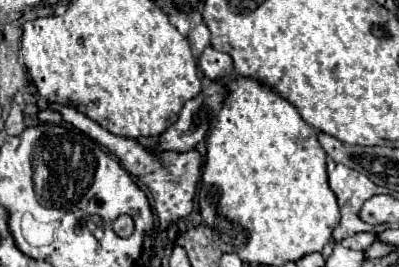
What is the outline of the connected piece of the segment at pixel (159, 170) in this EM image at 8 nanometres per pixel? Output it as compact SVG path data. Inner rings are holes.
M52 103L50 107L54 111L58 111L58 113L62 113L64 121L72 123L76 129L84 131L94 141L98 141L100 145L110 149L120 159L122 167L128 173L136 175L150 189L150 193L154 197L154 205L156 205L156 213L158 213L160 223L170 225L176 219L188 217L192 213L194 195L196 195L196 187L198 187L200 173L202 173L202 157L200 157L198 149L190 149L190 151L184 151L184 153L178 153L178 151L154 151L154 149L148 149L146 145L142 145L142 143L138 143L134 139L112 135L110 131L106 131L104 127L100 127L96 121L88 119L86 115L82 115L74 107L62 107L62 105L56 105L56 103Z

